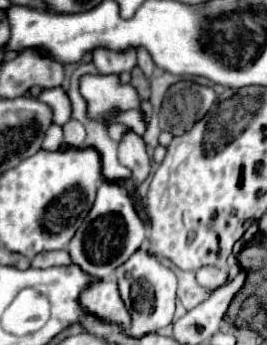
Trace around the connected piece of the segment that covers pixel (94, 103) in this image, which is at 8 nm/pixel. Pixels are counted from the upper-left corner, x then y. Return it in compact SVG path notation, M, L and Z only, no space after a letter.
M117 73L83 75L79 79L79 93L87 101L87 115L105 127L129 109L141 109L141 97L131 83L121 83Z

